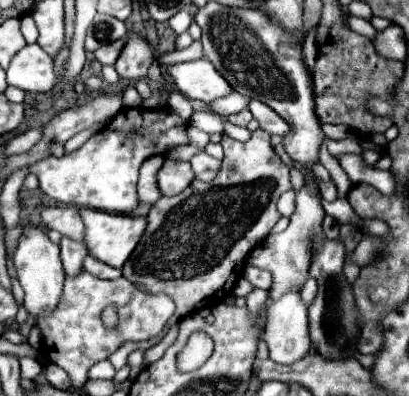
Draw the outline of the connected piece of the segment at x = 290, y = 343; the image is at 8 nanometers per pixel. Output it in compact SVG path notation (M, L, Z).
M297 291L285 293L281 299L277 299L269 311L267 311L267 325L265 325L265 343L269 345L269 357L279 365L291 365L299 359L303 359L309 353L311 341L309 341L309 327L307 327L307 307L301 301L301 295Z

